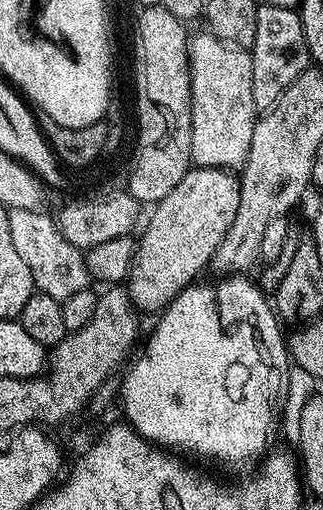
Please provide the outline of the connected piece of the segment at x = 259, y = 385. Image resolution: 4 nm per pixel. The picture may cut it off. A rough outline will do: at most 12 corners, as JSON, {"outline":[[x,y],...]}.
{"outline":[[254,279],[196,282],[121,376],[152,446],[254,465],[289,357]]}

